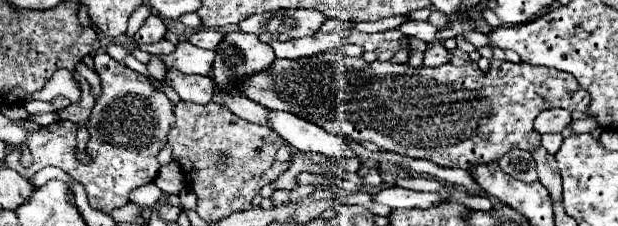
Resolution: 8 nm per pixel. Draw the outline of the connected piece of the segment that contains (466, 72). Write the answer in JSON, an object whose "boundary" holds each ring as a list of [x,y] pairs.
{"boundary":[[[319,53],[319,55],[311,55],[311,57],[303,57],[303,59],[275,59],[275,63],[271,63],[271,67],[267,71],[261,71],[259,75],[247,75],[247,79],[243,79],[243,83],[237,85],[237,89],[249,97],[251,101],[267,107],[267,109],[277,109],[277,111],[287,111],[293,113],[297,117],[303,117],[311,123],[317,123],[319,127],[323,127],[329,133],[337,133],[337,135],[347,135],[359,143],[363,141],[371,141],[377,143],[381,149],[385,151],[393,151],[405,157],[413,157],[413,159],[429,159],[441,167],[459,167],[459,169],[469,169],[471,165],[479,165],[479,163],[493,163],[499,161],[499,157],[503,157],[507,151],[519,147],[525,151],[533,151],[539,147],[539,133],[535,133],[533,129],[533,121],[535,117],[551,107],[563,107],[567,111],[587,111],[589,109],[589,101],[591,97],[587,95],[587,91],[583,91],[579,87],[579,83],[575,81],[575,77],[571,73],[565,71],[557,71],[557,69],[549,69],[549,67],[533,67],[527,63],[509,63],[509,61],[493,61],[491,63],[491,71],[483,73],[481,69],[477,69],[475,63],[467,63],[465,67],[455,67],[451,63],[441,65],[441,67],[411,67],[409,63],[391,63],[391,61],[373,61],[373,63],[365,63],[363,57],[347,57],[341,53]]]}

